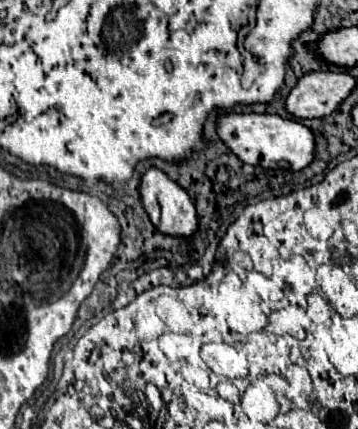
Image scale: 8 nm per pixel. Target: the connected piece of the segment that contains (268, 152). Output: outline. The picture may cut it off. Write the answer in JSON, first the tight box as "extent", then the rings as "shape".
{"extent":[216,113,314,171],"shape":[[[222,113],[216,119],[216,133],[222,143],[244,163],[276,169],[282,161],[290,163],[290,169],[300,171],[312,161],[314,135],[308,127],[294,119],[282,119],[270,113]]]}

